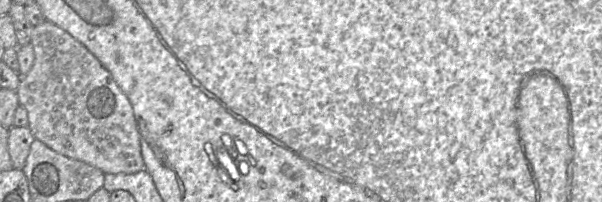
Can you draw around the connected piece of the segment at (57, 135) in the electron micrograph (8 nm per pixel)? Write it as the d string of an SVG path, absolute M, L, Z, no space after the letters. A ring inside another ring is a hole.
M45 21L32 29L34 62L17 88L34 138L54 151L83 161L103 173L136 173L145 169L132 104L112 74L77 39Z

